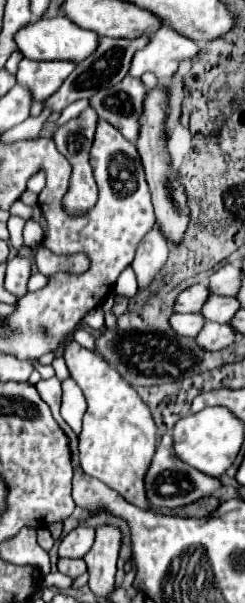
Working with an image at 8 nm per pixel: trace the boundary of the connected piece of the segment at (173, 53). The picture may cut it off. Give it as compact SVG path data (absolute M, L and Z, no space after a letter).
M161 26L151 36L149 44L133 56L133 62L131 62L133 72L129 70L129 74L133 74L135 78L139 78L143 72L153 72L161 82L167 82L169 78L173 78L173 74L177 72L177 68L179 68L179 64L183 60L195 60L195 58L199 58L199 52L201 52L201 46L197 42L193 42L193 40L177 34L171 26Z

